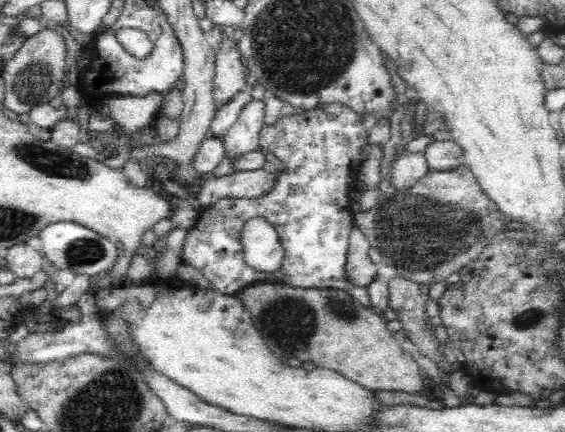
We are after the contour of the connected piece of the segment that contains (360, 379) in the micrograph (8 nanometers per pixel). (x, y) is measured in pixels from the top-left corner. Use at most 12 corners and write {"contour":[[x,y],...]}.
{"contour":[[262,281],[250,317],[277,297],[315,315],[309,359],[373,391],[423,388],[385,319],[335,288]]}

